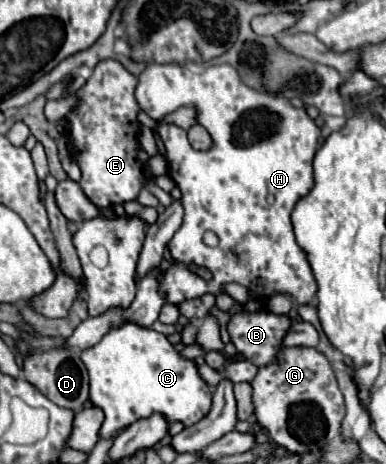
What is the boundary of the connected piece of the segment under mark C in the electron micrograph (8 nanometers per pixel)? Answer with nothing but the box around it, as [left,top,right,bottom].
[81,323,211,439]

